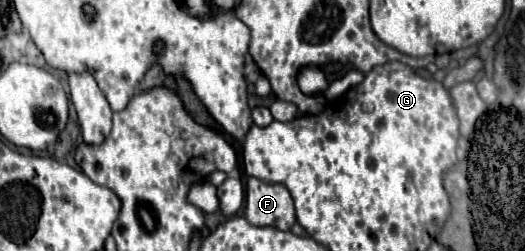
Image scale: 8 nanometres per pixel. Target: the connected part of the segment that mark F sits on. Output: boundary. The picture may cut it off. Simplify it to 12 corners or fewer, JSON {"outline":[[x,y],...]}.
{"outline":[[246,180],[246,220],[290,230],[296,222],[286,186]]}

